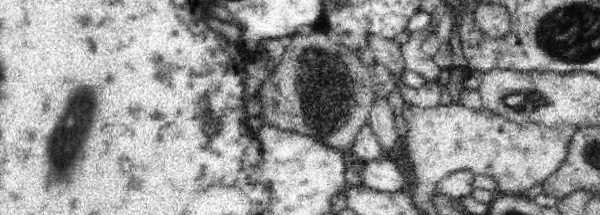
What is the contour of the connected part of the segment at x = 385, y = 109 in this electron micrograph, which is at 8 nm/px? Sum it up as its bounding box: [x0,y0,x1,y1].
[368,96,398,152]

